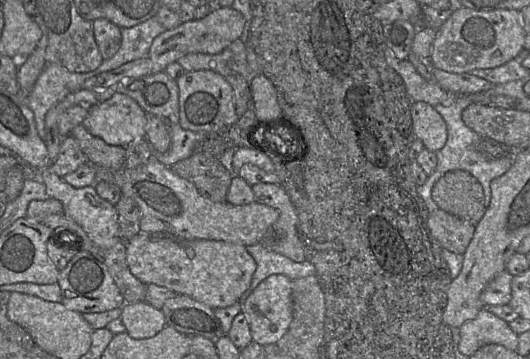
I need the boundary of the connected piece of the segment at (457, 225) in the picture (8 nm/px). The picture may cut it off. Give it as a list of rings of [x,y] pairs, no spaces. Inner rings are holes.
[[[437,208],[428,214],[431,236],[443,249],[464,254],[475,230],[475,225]]]

